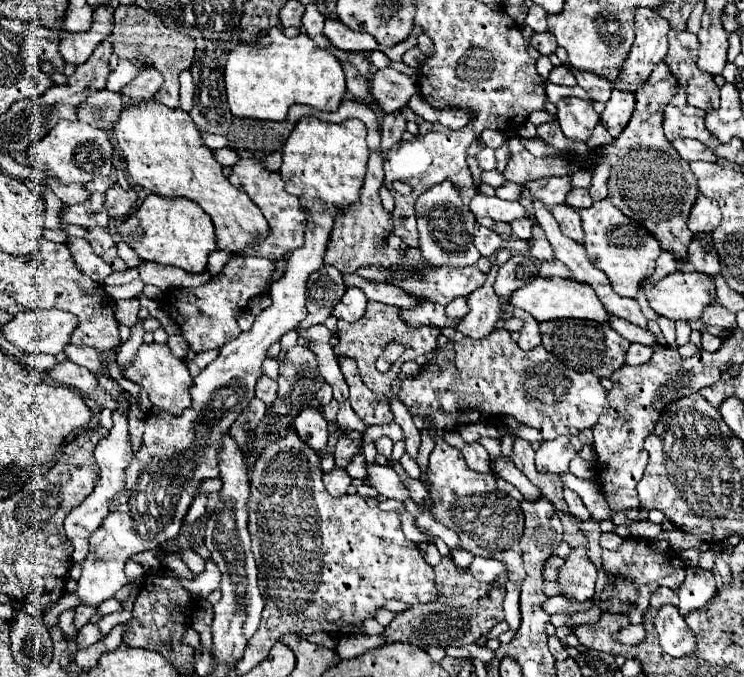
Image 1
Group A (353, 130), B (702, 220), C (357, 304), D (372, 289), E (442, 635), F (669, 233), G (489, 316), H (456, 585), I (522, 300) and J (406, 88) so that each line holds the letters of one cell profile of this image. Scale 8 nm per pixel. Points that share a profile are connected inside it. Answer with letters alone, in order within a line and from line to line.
A
B
C
D
E H
F
G
I
J

